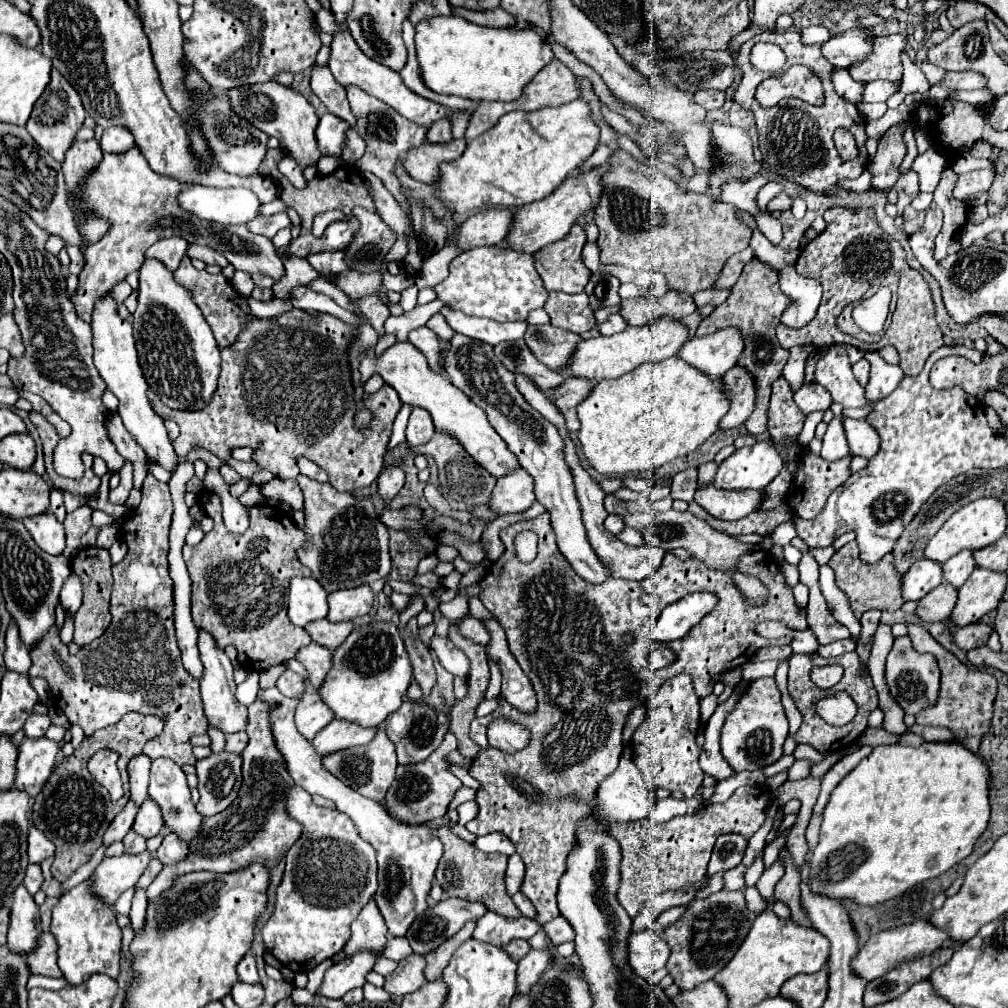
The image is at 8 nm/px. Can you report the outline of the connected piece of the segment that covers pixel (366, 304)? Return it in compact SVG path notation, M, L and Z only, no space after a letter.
M363 296L363 298L359 298L359 300L357 300L357 306L359 306L359 310L363 310L363 316L365 316L367 322L375 328L375 332L377 332L379 336L383 336L383 334L385 334L383 324L385 324L385 320L389 318L389 308L387 308L385 304L381 304L381 300L377 300L377 298L373 298L373 296Z

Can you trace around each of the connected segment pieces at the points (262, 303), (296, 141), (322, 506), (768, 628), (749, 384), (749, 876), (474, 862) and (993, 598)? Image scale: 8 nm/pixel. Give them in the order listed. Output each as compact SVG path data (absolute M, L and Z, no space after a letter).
M245 298L247 300L247 306L251 308L251 312L259 318L269 318L269 316L275 316L275 314L281 314L281 312L287 312L291 306L289 300L255 300L255 298Z
M263 82L263 84L247 84L239 86L227 92L231 110L249 120L255 128L263 130L267 136L275 136L281 140L281 146L291 154L299 164L303 166L313 166L321 154L317 152L317 142L315 142L315 126L317 126L317 116L313 106L307 102L307 98L287 86L281 86L277 82Z
M303 474L297 476L297 482L305 494L307 536L299 560L313 572L313 578L325 588L325 592L331 594L343 588L357 588L361 584L389 578L389 534L387 526L379 520L375 502L353 492L339 492L329 482L317 482Z
M761 622L757 632L761 632L761 636L765 636L765 638L781 638L781 636L789 634L789 630L777 622Z
M733 366L725 376L725 386L731 398L731 408L723 416L719 428L735 428L741 426L751 412L755 410L755 400L757 400L757 390L753 382L753 374L741 366Z
M763 853L759 855L755 862L747 869L745 873L745 886L744 888L748 888L751 886L755 886L758 880L760 879L763 871L764 871L764 863L763 863Z
M439 828L437 834L443 842L445 852L443 852L443 858L439 860L435 880L449 896L457 896L469 902L485 902L489 910L495 910L497 914L503 914L503 916L521 916L521 912L515 908L515 904L509 900L503 888L503 872L507 868L505 854L485 854L477 850L473 844L455 836L449 828Z
M975 568L967 582L959 588L959 600L951 612L951 620L959 626L965 626L983 618L989 610L999 606L1005 594L1005 586L1007 572Z

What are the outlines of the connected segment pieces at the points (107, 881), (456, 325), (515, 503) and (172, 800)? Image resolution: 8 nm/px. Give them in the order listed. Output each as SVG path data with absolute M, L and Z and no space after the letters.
M149 850L141 854L123 854L113 858L103 858L103 862L95 868L91 880L93 890L107 902L115 904L115 900L131 886L137 884L143 870L149 866L151 854Z
M449 306L441 308L441 314L447 318L449 326L475 340L483 340L487 344L499 344L503 340L519 340L523 338L527 330L527 322L493 322L489 318L475 318L475 316L465 316Z
M515 468L505 478L497 480L497 486L493 490L493 502L489 502L489 508L503 516L509 512L523 512L535 502L535 490L533 490L533 478L523 470Z
M157 758L151 762L151 780L149 780L149 796L153 800L159 802L161 812L165 816L165 824L175 830L181 840L191 842L193 838L197 838L201 834L201 824L203 824L203 816L195 810L195 804L191 802L191 792L185 780L183 770L173 762L173 760L165 760L165 758Z

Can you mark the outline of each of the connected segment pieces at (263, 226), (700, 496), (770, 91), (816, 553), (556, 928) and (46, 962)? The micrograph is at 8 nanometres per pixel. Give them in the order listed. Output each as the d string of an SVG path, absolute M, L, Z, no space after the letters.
M275 214L275 216L259 216L257 220L253 220L251 224L247 224L247 228L255 234L263 234L267 238L273 238L281 228L291 226L291 220L287 214Z
M713 482L697 488L697 504L719 520L745 518L759 508L759 502L759 490L723 490Z
M791 66L789 70L763 80L755 92L755 100L761 106L779 104L779 100L789 96L801 98L809 104L821 104L823 102L821 80L807 66Z
M828 546L826 548L809 548L810 553L815 558L819 566L822 566L823 564L828 564L829 560L831 559L831 556L834 554L834 548L833 546Z
M557 916L555 920L547 922L543 928L545 928L547 936L551 938L551 942L555 942L555 944L563 944L563 942L569 942L575 938L575 932L569 926L569 920L565 916Z
M51 932L41 934L39 948L29 956L29 968L35 974L63 978L63 972L57 966L57 940Z

